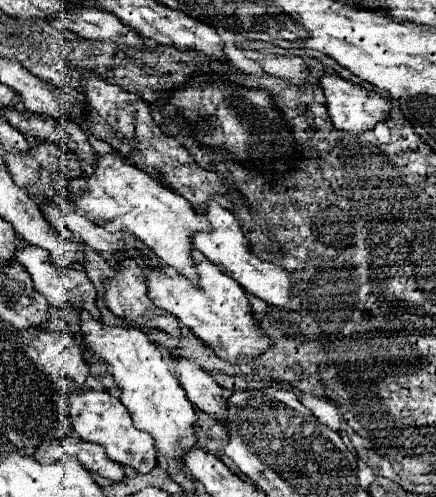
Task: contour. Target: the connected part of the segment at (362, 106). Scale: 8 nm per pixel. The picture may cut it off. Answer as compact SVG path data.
M323 74L323 78L319 80L319 86L325 92L325 106L329 112L329 118L333 120L333 126L339 130L349 130L349 132L365 132L369 128L373 128L377 122L387 120L387 112L389 112L389 102L387 98L379 96L377 92L371 92L363 86L357 86L349 80L343 80L337 74Z

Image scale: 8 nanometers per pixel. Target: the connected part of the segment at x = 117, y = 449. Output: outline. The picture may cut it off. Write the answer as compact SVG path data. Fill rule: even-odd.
M71 384L71 424L73 430L79 434L79 438L105 446L107 456L113 462L131 466L141 474L147 474L157 464L153 438L147 432L137 430L133 426L129 410L119 402L119 398L111 396L109 392L97 392L97 390L81 392L75 388L75 384Z

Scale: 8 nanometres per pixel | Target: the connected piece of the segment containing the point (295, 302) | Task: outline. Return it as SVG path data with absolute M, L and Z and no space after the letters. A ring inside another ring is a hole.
M211 198L207 202L207 206L205 206L205 218L209 220L211 230L201 230L201 232L191 234L191 242L193 242L195 250L199 250L223 274L227 274L233 280L237 280L247 292L251 292L253 296L265 300L267 304L273 304L273 306L279 306L279 308L289 308L289 310L297 310L299 308L299 298L295 298L289 292L289 286L291 286L289 272L285 272L283 268L279 268L279 266L275 266L271 262L261 262L259 258L255 258L251 254L249 242L245 240L239 222L235 220L235 216L229 210L225 210L223 206L219 206Z

